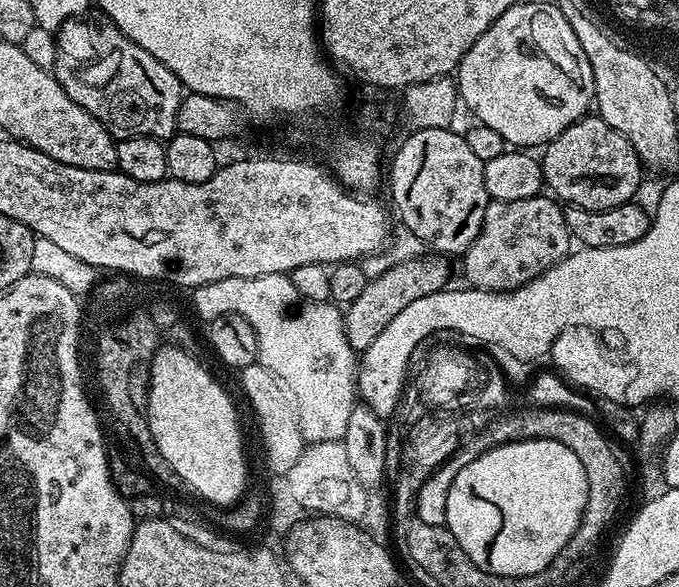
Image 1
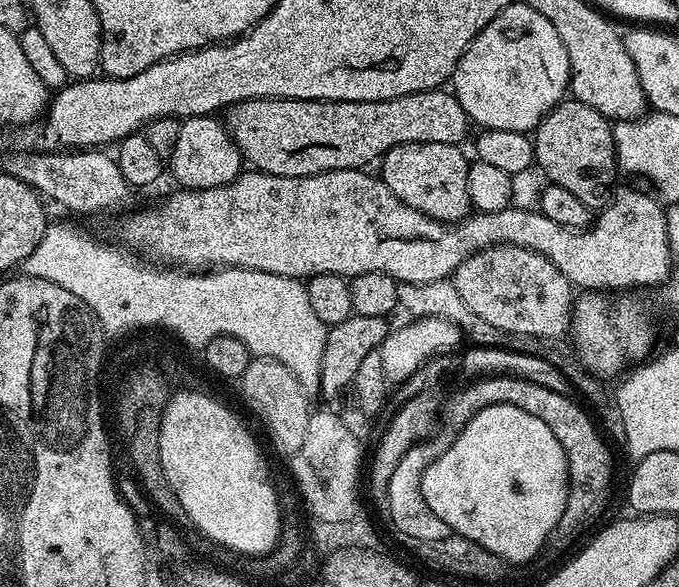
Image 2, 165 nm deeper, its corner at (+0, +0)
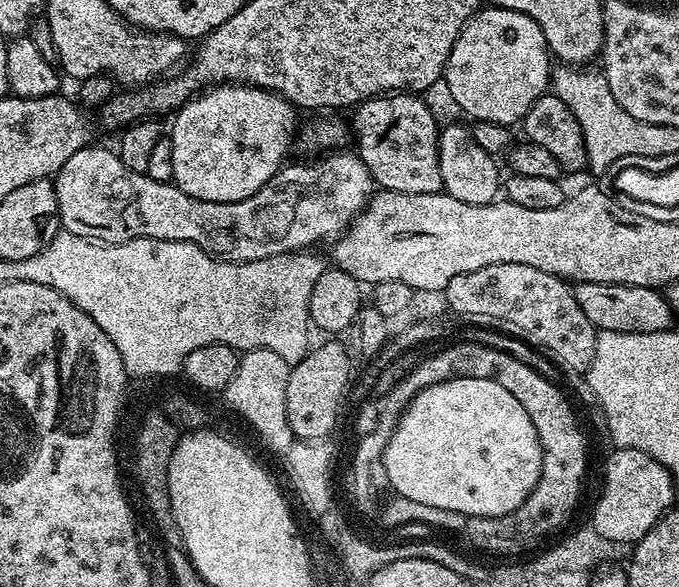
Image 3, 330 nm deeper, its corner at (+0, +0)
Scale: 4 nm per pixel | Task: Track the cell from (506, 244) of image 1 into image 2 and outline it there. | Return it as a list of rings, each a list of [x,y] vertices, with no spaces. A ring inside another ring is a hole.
[[[491,244],[476,252],[462,266],[458,266],[450,277],[456,285],[458,294],[462,294],[462,302],[478,314],[478,318],[490,322],[490,326],[498,326],[498,330],[510,330],[514,334],[534,334],[534,338],[550,338],[560,340],[569,335],[572,327],[572,309],[574,307],[574,285],[565,278],[562,270],[550,262],[542,254],[529,248],[513,244]]]

